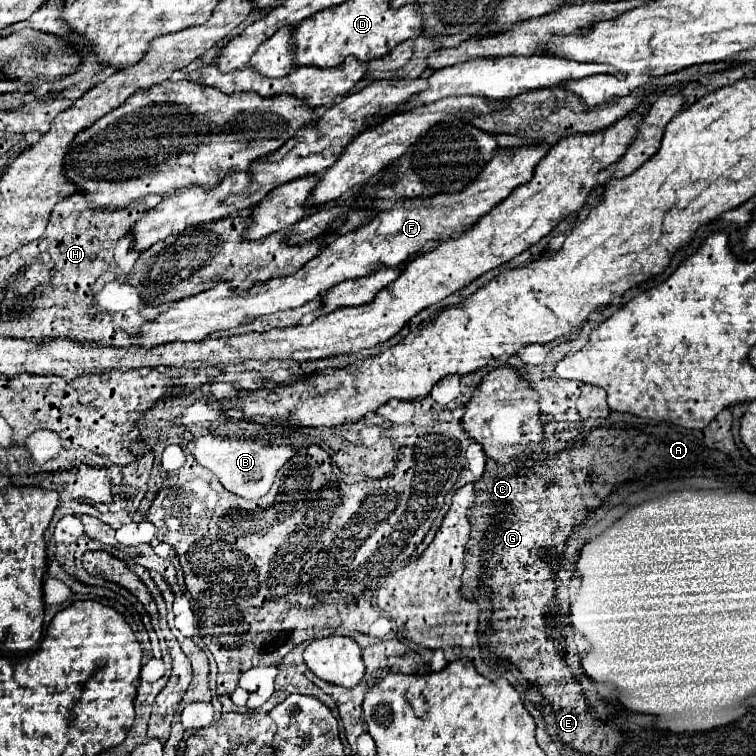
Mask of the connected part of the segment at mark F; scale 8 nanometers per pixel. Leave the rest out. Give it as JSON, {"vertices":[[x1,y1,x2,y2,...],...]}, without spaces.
{"vertices":[[548,143,518,147,516,151,500,149,494,159,480,171,480,175,468,183,462,191,456,193,440,193,430,199,404,199,396,201,394,207,380,211,372,221,362,225,360,229,336,237,324,251,320,251,310,263,306,263,300,271,290,277,270,279,270,283,260,283,246,291,246,295,234,295,226,283,218,283,212,289,186,297,166,311,162,311,154,321,146,321,136,333,136,343,140,347,152,349,156,345,174,343,174,341,202,341,210,337,210,333,222,329,234,329,254,317,270,315,274,311,300,307,318,295,324,295,330,287,356,277,366,277,380,267,402,267,412,261,414,255,420,255,428,249,428,243,436,245,442,239,450,239,466,229,470,229,480,217,492,211,500,201,504,201,512,189,524,185,532,179,534,167,546,155]]}

